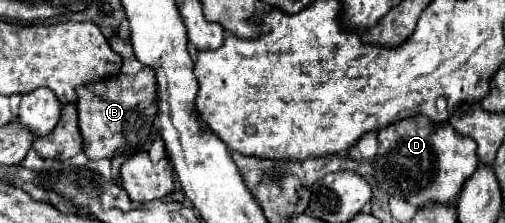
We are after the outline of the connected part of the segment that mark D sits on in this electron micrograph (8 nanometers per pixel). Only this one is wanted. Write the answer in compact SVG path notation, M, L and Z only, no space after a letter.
M425 115L401 119L401 123L391 123L379 131L379 153L373 163L375 179L387 195L405 199L415 207L433 201L455 203L465 179L477 169L475 149L475 141L459 135L451 123L433 123Z

